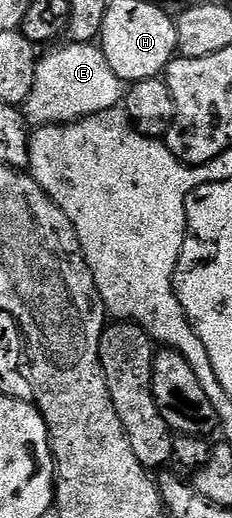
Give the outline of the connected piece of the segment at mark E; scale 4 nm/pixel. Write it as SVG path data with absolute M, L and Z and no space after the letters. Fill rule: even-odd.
M70 42L59 50L43 53L38 59L36 80L24 103L24 113L31 127L56 126L76 122L92 114L115 109L123 101L124 84L112 72L101 45Z

